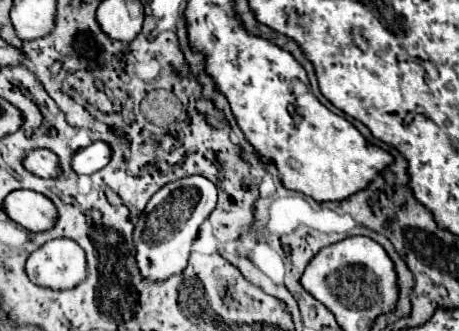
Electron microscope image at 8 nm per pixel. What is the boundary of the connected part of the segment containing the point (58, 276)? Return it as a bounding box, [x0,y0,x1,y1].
[26,239,88,291]

